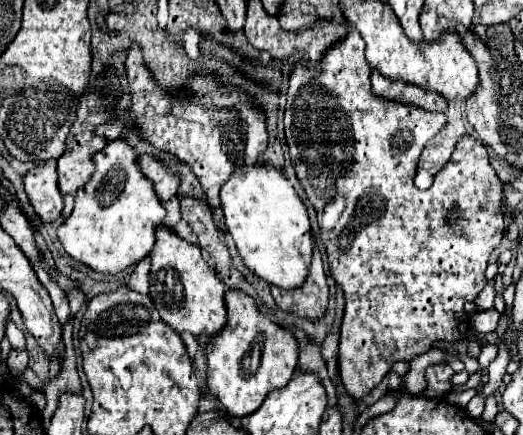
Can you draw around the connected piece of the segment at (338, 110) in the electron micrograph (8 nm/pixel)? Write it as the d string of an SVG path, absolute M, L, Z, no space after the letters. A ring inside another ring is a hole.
M351 29L343 41L339 41L335 47L331 47L331 51L327 51L327 55L323 57L323 63L319 63L319 67L307 67L307 63L299 63L299 67L295 67L295 71L291 73L291 81L289 81L289 89L287 89L287 105L285 105L285 135L287 135L291 163L295 167L297 179L301 181L301 185L305 189L307 199L311 201L311 205L317 211L321 241L327 251L331 277L335 279L337 285L341 285L341 289L345 293L345 317L343 317L341 341L339 341L339 373L341 373L343 387L355 399L365 397L377 383L381 383L381 379L391 371L393 363L411 361L413 357L429 351L433 347L433 343L437 343L437 341L449 341L449 343L467 341L467 337L469 337L467 333L471 327L469 327L469 315L465 313L463 305L467 301L473 301L485 287L485 283L487 283L485 269L489 265L489 255L493 253L493 249L499 245L499 241L505 235L505 219L501 213L503 203L505 203L503 181L497 177L495 169L489 163L487 147L483 147L483 143L479 143L471 135L461 137L455 145L455 151L451 155L449 163L441 169L441 173L435 175L433 185L425 191L417 189L413 183L413 177L417 171L419 155L421 155L423 147L427 145L427 141L431 137L435 137L445 127L447 117L445 117L445 113L429 113L429 111L419 111L417 107L403 107L403 103L383 103L383 99L375 99L375 95L371 95L369 75L371 75L371 69L367 67L363 39L361 39L359 31ZM453 207L457 207L459 215L463 213L463 229L455 229L455 225L449 221Z

